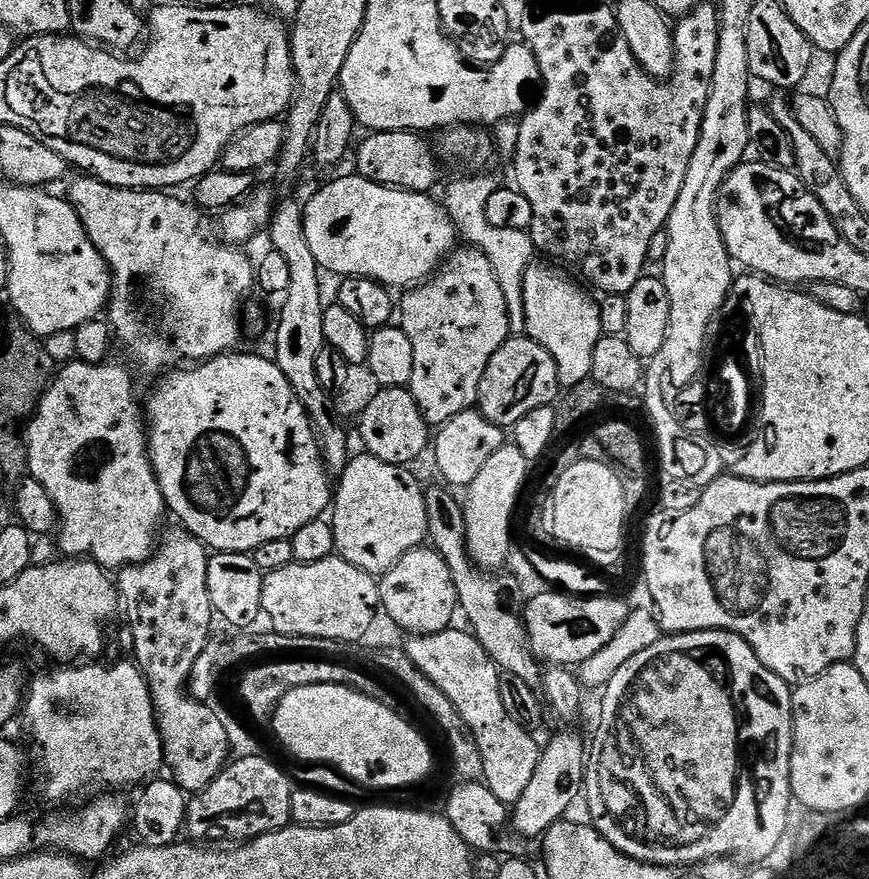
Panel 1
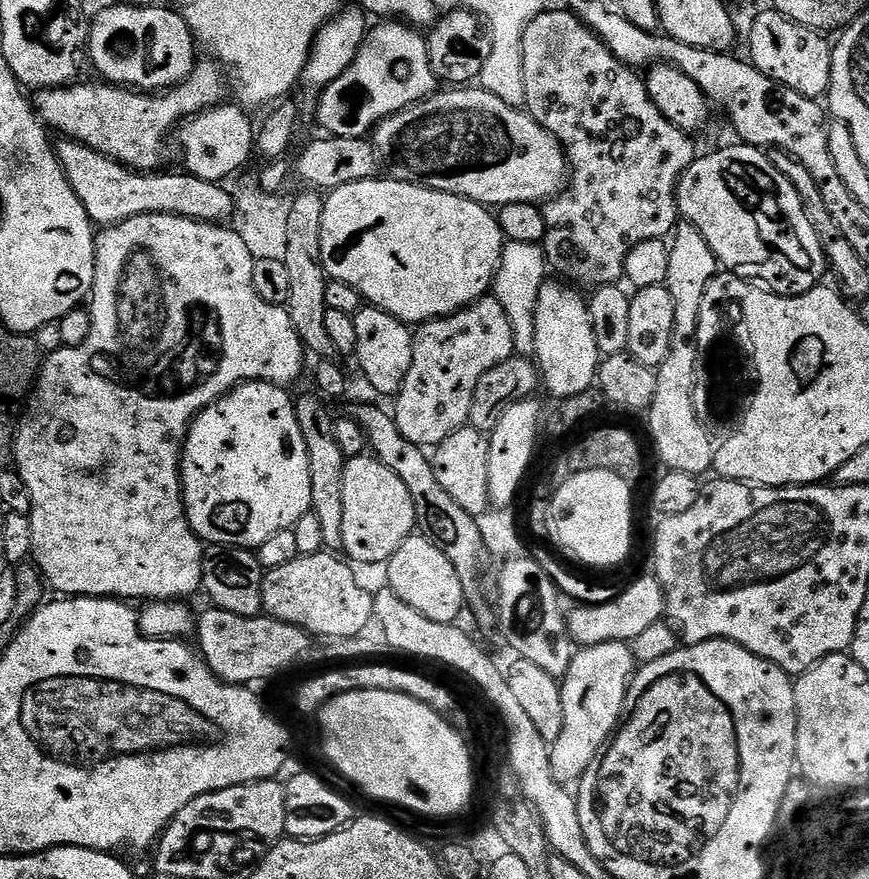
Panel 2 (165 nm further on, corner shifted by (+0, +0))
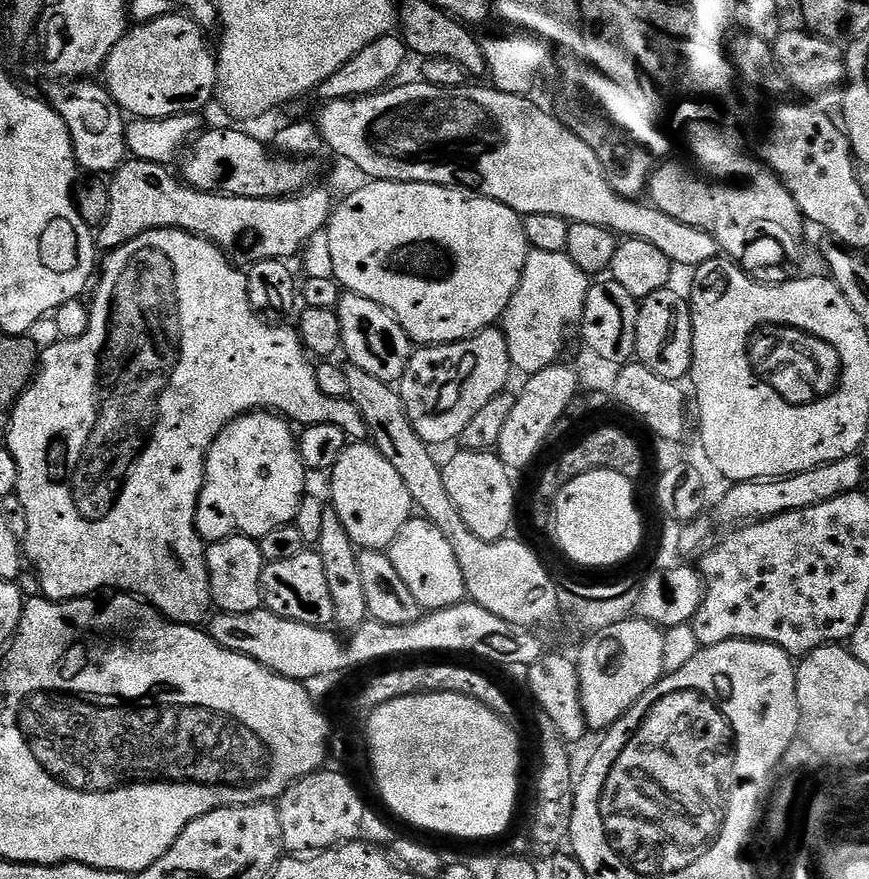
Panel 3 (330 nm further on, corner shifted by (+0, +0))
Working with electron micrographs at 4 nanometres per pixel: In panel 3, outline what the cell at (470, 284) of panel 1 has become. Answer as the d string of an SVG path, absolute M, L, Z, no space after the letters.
M499 327L484 328L477 336L459 340L453 344L430 344L420 346L413 351L410 362L406 366L404 376L398 381L398 391L406 414L425 444L448 444L459 441L460 436L470 426L470 418L490 402L499 392L509 387L508 379L514 376L514 369L510 362L510 350L506 346L506 338Z

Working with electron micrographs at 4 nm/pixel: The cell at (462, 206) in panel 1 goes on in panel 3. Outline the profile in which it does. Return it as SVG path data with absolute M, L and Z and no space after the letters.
M529 251L518 290L514 290L514 298L510 298L510 306L506 306L502 317L510 362L517 373L533 376L561 359L560 351L564 348L568 331L579 325L584 313L589 287L589 273L578 270L567 251Z

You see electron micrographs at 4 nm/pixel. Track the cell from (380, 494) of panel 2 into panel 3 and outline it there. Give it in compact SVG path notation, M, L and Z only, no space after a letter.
M352 442L331 468L331 476L331 507L342 518L342 526L346 526L346 534L350 534L357 549L387 550L394 538L398 538L398 530L414 516L410 490L406 490L406 482L402 482L398 470L371 443Z

